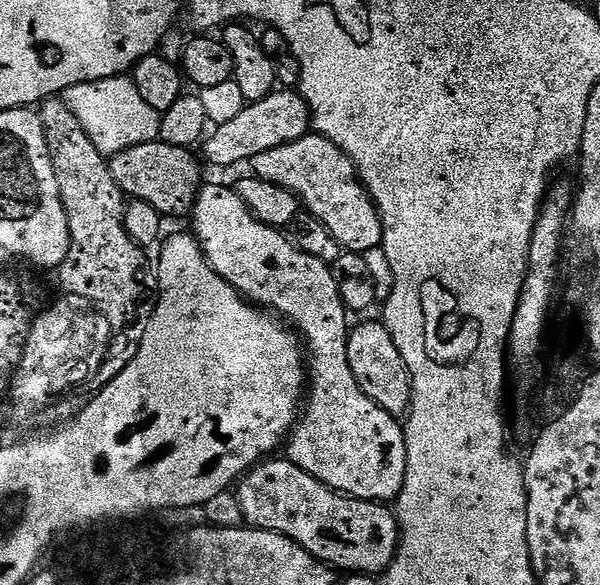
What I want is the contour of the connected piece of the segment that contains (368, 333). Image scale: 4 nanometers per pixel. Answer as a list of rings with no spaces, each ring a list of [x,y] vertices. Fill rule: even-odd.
[[[368,320],[351,329],[348,334],[348,365],[354,370],[354,378],[358,378],[358,386],[366,398],[378,402],[382,410],[400,418],[412,405],[412,379],[406,370],[406,362],[402,362],[402,354],[398,354],[398,346],[394,346],[394,338],[390,338],[390,330],[386,330],[383,322],[376,324]]]

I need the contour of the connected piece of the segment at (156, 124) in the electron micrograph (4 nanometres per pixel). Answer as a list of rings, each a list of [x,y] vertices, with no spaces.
[[[116,76],[96,80],[94,83],[79,83],[78,86],[67,89],[64,99],[82,123],[87,137],[100,152],[115,154],[133,148],[135,144],[146,144],[159,139],[161,115],[143,101],[142,94],[138,93],[131,77]]]

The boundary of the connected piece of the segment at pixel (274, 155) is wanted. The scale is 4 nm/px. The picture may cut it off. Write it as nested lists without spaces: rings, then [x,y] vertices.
[[[309,134],[274,150],[266,150],[250,162],[250,172],[296,195],[301,205],[330,230],[343,251],[363,254],[383,245],[384,227],[380,215],[367,188],[360,183],[354,162],[324,136]]]

